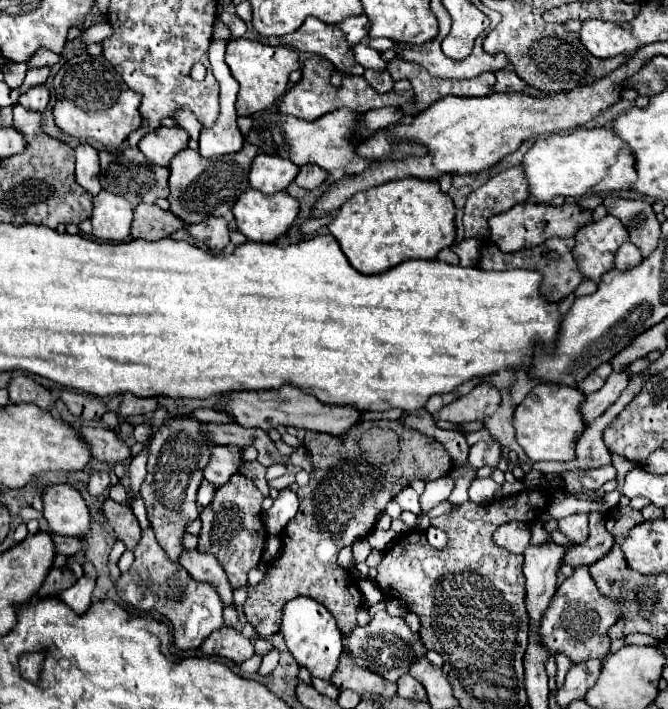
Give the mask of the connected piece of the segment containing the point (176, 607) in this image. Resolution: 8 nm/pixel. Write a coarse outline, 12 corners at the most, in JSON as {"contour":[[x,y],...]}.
{"contour":[[150,528],[116,592],[174,626],[178,650],[224,626],[224,602],[172,562]]}

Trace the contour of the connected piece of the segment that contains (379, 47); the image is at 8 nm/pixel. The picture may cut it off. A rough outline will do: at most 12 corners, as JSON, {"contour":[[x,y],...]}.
{"contour":[[389,38],[370,40],[369,47],[379,52],[396,50],[398,45]]}

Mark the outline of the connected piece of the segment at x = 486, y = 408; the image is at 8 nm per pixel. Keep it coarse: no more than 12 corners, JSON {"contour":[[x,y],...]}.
{"contour":[[482,382],[438,412],[462,424],[492,416],[498,388]]}

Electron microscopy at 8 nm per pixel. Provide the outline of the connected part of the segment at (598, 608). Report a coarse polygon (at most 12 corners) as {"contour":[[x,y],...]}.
{"contour":[[589,567],[558,586],[538,628],[574,664],[610,652],[618,604]]}

